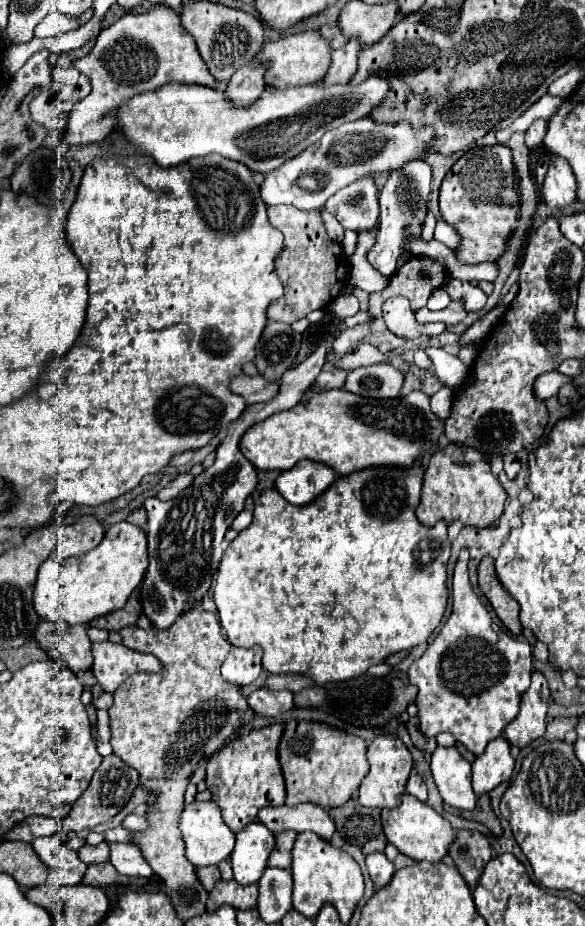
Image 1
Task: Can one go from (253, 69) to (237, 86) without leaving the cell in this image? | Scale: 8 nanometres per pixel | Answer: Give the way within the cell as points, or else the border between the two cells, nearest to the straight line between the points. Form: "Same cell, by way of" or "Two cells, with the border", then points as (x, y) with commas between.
Same cell, by way of (238, 79)

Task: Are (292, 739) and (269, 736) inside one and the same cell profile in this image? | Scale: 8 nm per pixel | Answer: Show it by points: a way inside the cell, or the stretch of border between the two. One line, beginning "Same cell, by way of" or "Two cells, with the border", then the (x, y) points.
Two cells, with the border (284, 723), (284, 730), (278, 747), (278, 761), (281, 767), (281, 772), (283, 773), (283, 778), (286, 786), (285, 804)

